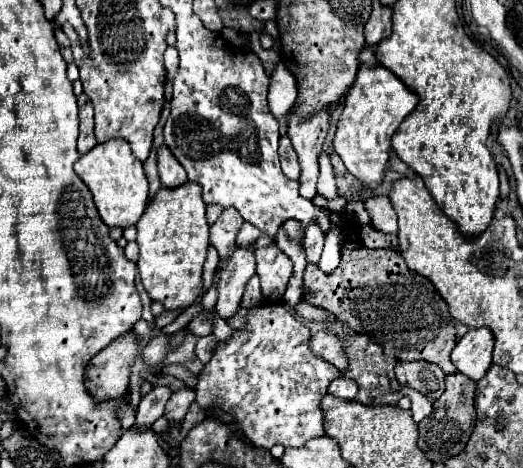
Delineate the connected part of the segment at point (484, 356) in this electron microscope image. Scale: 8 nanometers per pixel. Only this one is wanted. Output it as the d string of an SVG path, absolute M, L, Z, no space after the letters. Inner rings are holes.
M488 327L470 329L454 347L452 363L472 381L480 381L492 365L494 339Z

